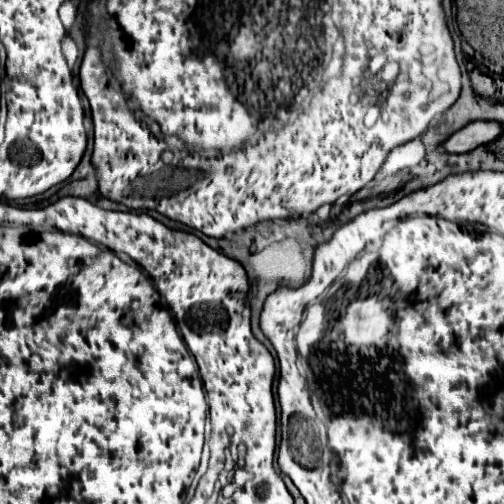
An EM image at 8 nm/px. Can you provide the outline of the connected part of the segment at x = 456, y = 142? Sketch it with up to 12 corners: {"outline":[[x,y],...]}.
{"outline":[[496,120],[470,122],[444,142],[454,154],[470,152],[502,134]]}

